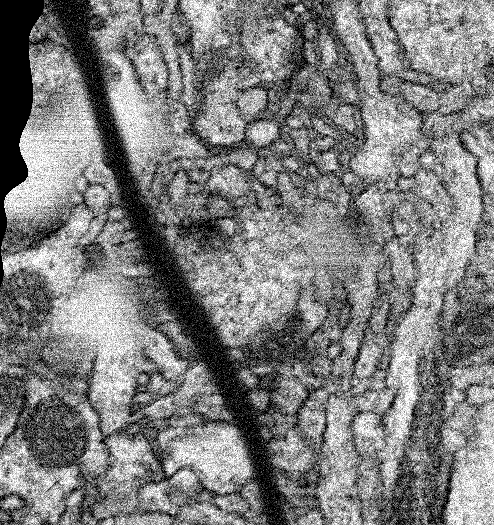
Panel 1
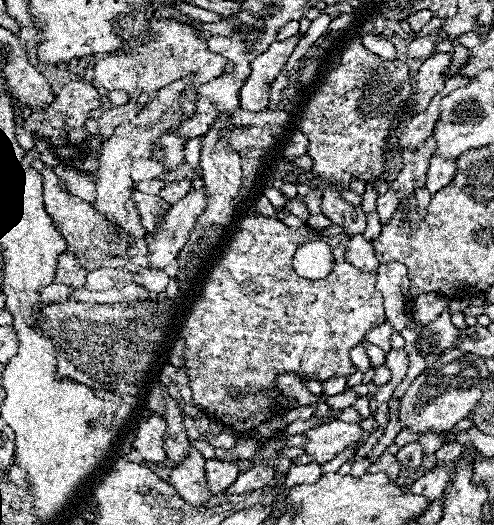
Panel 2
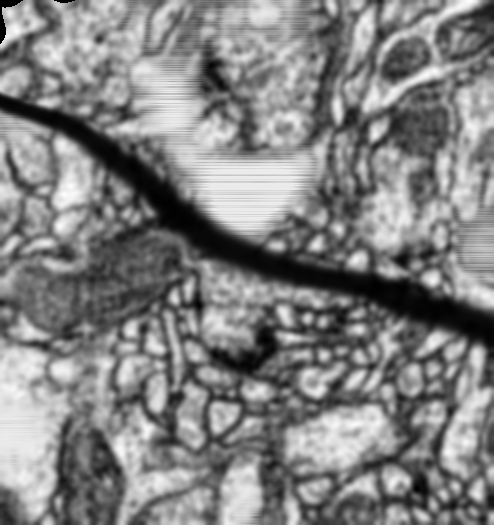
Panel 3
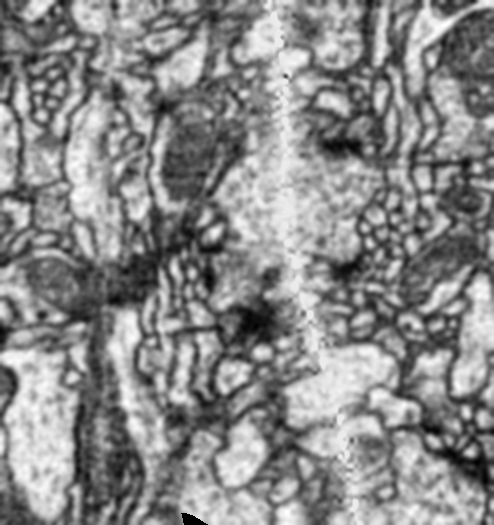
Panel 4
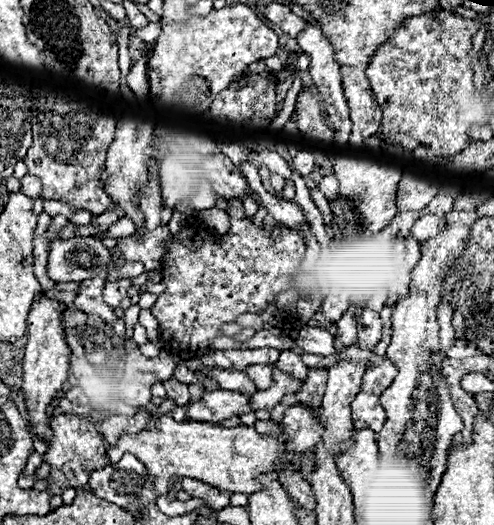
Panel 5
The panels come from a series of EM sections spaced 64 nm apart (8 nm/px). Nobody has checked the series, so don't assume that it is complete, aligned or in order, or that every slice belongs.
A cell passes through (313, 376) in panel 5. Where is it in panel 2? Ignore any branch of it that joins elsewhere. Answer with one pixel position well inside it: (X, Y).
(189, 481)

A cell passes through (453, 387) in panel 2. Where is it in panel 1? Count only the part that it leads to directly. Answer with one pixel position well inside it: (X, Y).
(180, 340)

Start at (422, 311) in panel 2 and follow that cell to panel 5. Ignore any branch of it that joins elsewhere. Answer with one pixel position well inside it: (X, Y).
(124, 227)

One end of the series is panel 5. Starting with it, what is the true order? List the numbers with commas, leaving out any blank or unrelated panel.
5, 1, 4, 3, 2

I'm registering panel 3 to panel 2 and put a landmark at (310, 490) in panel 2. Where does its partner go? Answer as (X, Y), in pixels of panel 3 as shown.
(316, 430)

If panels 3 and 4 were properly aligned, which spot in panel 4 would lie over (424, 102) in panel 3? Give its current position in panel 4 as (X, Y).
(479, 28)

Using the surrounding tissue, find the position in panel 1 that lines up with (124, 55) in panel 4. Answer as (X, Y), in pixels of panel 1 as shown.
(449, 71)

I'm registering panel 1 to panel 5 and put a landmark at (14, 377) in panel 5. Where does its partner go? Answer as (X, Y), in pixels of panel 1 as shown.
(85, 378)

